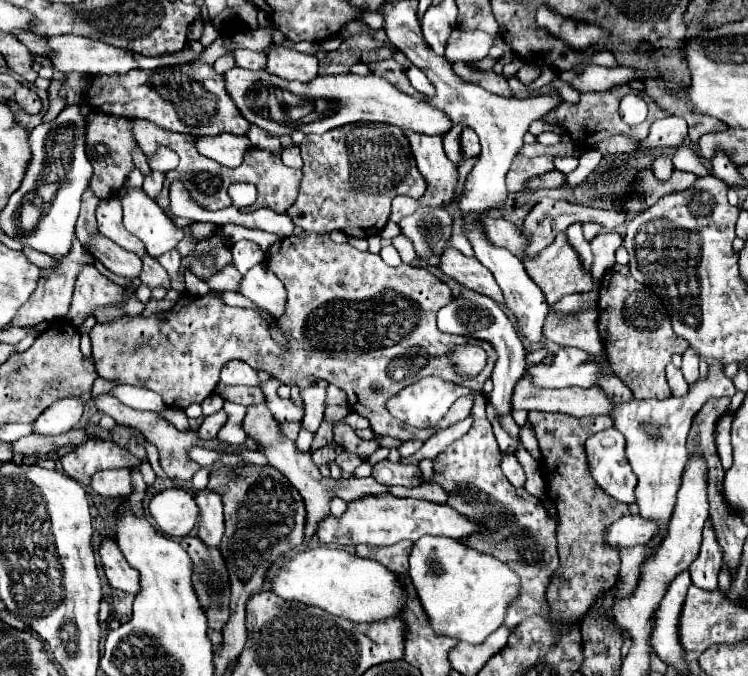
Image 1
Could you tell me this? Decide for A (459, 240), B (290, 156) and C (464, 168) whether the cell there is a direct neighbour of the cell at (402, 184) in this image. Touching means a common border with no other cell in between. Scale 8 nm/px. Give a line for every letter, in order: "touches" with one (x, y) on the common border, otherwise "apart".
A: apart
B: touches (301, 157)
C: apart

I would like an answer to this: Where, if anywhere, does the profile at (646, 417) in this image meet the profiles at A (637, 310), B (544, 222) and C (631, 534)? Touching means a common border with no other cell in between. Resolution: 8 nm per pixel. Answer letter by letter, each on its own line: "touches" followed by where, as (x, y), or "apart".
A: touches (652, 397)
B: apart
C: touches (653, 522)

